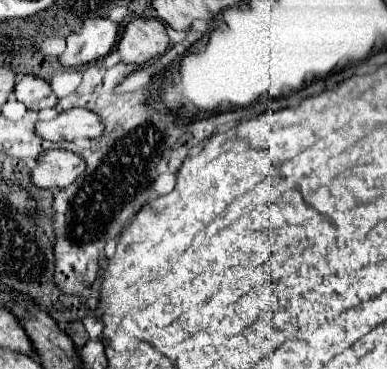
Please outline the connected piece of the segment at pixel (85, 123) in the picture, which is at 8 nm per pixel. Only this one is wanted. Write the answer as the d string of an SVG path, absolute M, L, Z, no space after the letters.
M72 108L62 112L58 118L38 122L38 134L50 142L76 140L76 138L98 138L104 134L102 118L88 108Z

